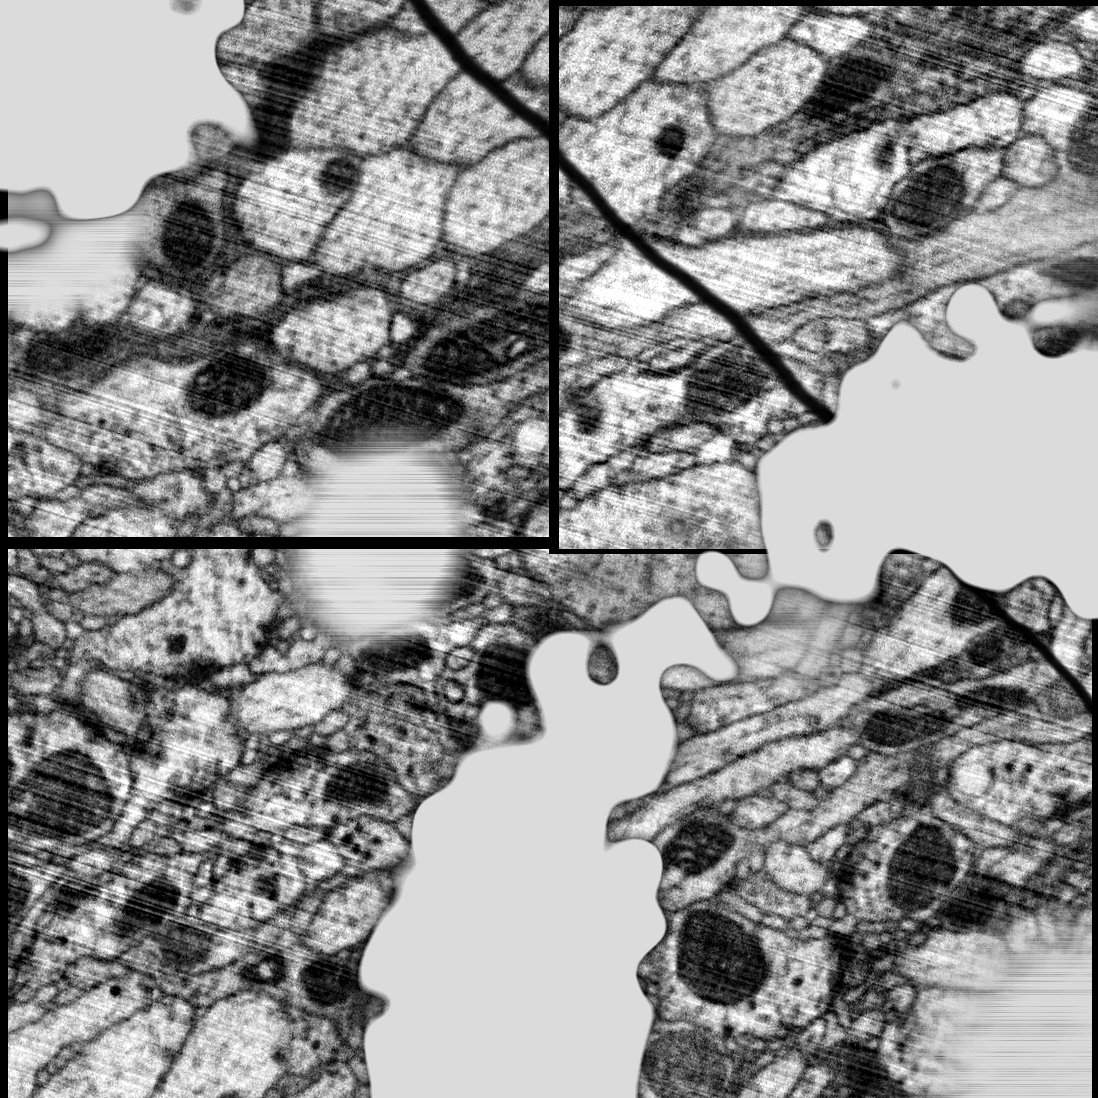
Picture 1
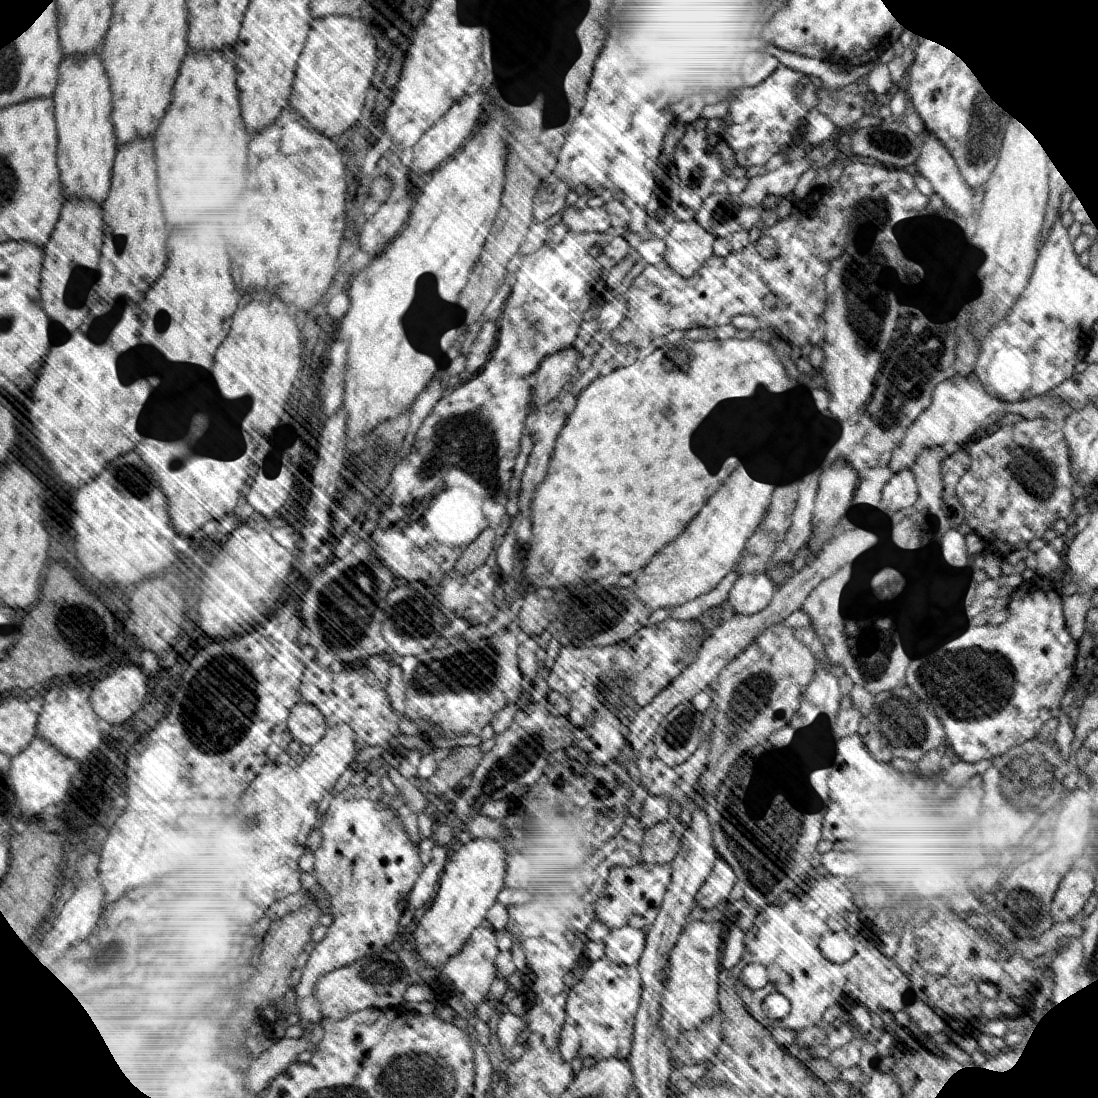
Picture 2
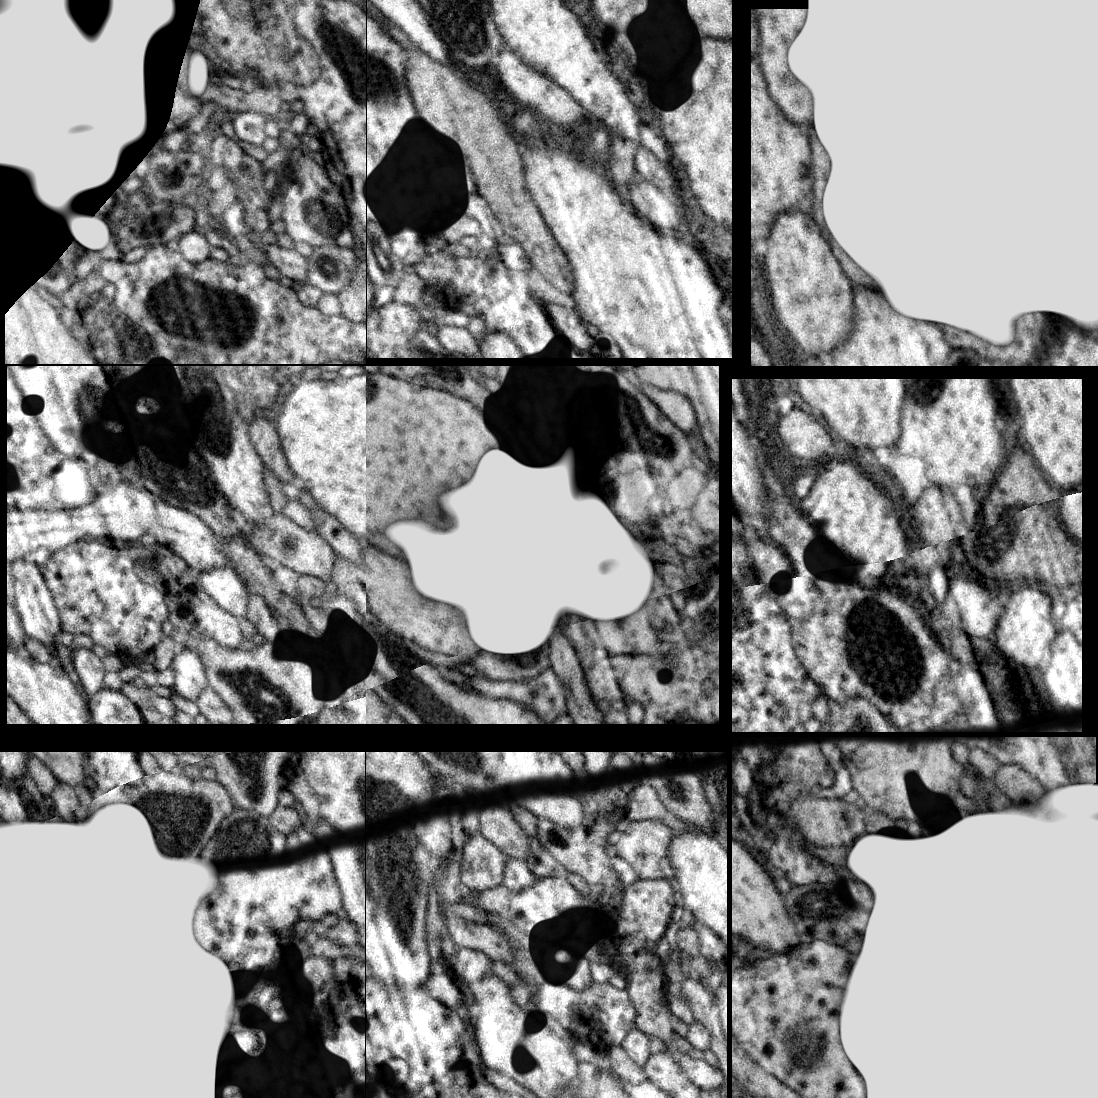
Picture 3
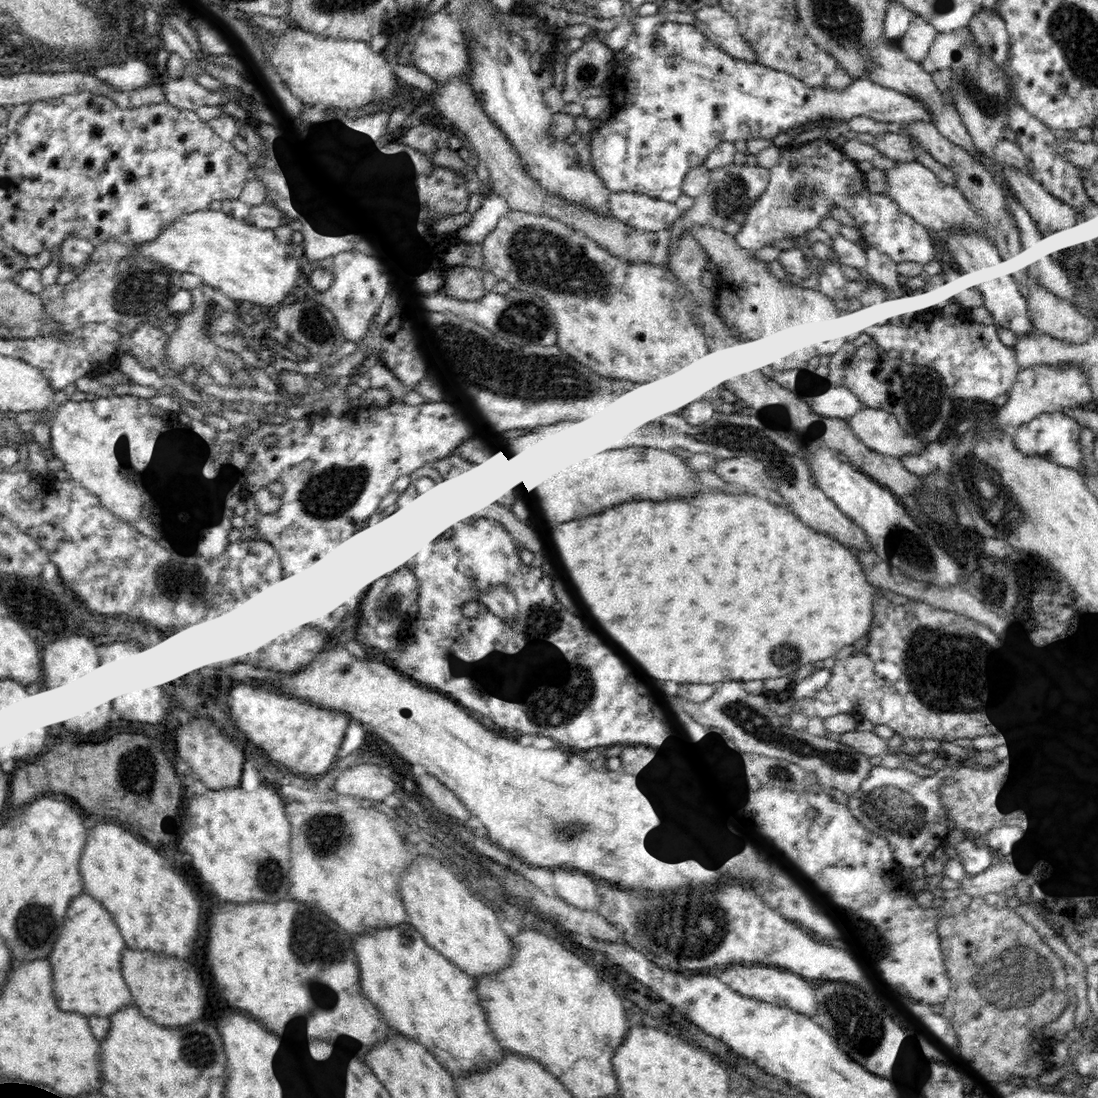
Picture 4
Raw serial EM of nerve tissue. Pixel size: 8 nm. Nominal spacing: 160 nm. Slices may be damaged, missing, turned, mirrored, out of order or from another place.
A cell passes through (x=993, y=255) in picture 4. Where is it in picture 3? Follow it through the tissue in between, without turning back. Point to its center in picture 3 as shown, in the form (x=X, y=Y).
(x=35, y=602)

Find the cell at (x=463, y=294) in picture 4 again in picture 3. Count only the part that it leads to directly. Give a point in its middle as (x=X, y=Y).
(x=501, y=826)

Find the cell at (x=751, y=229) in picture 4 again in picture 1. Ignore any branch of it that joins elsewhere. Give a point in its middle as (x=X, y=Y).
(x=734, y=976)

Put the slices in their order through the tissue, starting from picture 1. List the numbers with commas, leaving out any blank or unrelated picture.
1, 2, 3, 4

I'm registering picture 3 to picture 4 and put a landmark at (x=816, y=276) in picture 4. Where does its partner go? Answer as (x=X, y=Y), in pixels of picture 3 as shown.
(x=215, y=707)

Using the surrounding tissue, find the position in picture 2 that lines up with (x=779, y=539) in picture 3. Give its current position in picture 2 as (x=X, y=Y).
(x=314, y=577)

